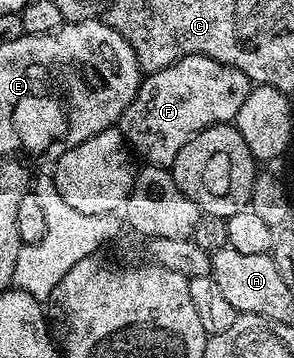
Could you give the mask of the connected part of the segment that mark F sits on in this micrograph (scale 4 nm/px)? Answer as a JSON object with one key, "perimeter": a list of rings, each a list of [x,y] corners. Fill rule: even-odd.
{"perimeter":[[[185,56],[171,66],[158,72],[150,72],[144,77],[127,110],[123,110],[119,127],[125,136],[125,143],[138,157],[142,156],[145,164],[153,164],[156,168],[172,169],[175,158],[195,134],[207,130],[216,124],[227,124],[236,121],[239,106],[247,102],[247,94],[251,81],[238,68],[220,64],[215,58],[206,56]]]}

